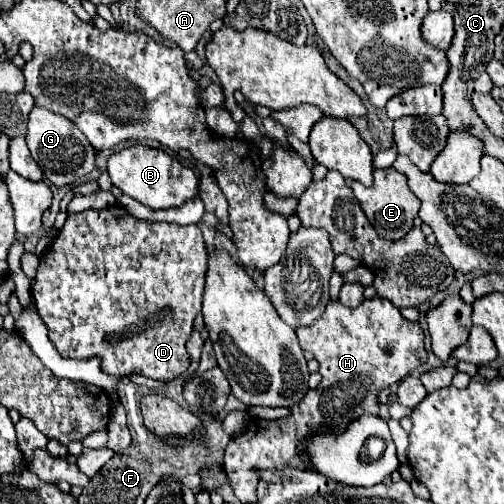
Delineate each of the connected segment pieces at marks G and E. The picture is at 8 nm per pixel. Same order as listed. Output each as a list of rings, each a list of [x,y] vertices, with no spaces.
[[[35,106],[29,114],[25,138],[33,154],[33,160],[43,170],[45,180],[57,188],[71,186],[73,182],[85,178],[95,168],[95,156],[97,156],[95,148],[87,142],[85,134],[69,118],[63,118],[61,114]]]
[[[395,168],[375,170],[373,186],[367,188],[367,186],[363,186],[359,182],[353,182],[351,190],[353,190],[355,198],[359,200],[367,220],[371,222],[371,226],[379,234],[379,238],[399,240],[413,228],[413,220],[415,220],[415,216],[419,212],[421,202],[419,202],[419,198],[415,194],[411,194],[411,188],[407,186],[407,178],[403,178],[403,174],[397,172]]]

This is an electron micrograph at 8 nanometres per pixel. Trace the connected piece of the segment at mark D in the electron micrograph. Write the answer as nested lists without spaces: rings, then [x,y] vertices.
[[[105,208],[105,210],[87,210],[79,214],[69,214],[65,226],[59,230],[53,246],[41,256],[37,276],[33,280],[31,296],[35,300],[37,312],[43,318],[47,326],[47,334],[53,342],[53,346],[59,350],[63,358],[77,358],[77,360],[89,360],[99,358],[101,370],[105,374],[113,376],[131,376],[131,374],[143,374],[153,380],[175,380],[177,376],[185,374],[191,358],[185,350],[185,342],[189,334],[193,332],[193,320],[201,312],[201,298],[203,298],[203,286],[205,286],[205,274],[207,274],[207,248],[203,244],[203,234],[197,224],[179,226],[179,224],[167,224],[167,222],[145,222],[133,218],[125,208]]]

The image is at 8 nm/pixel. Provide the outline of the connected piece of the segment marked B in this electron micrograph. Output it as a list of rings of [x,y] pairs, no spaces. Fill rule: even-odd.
[[[131,146],[117,154],[113,154],[107,162],[107,172],[113,184],[127,196],[135,198],[137,202],[153,208],[153,210],[167,210],[179,208],[189,198],[199,196],[199,178],[193,168],[183,166],[179,160],[171,158],[163,150],[151,146]]]

